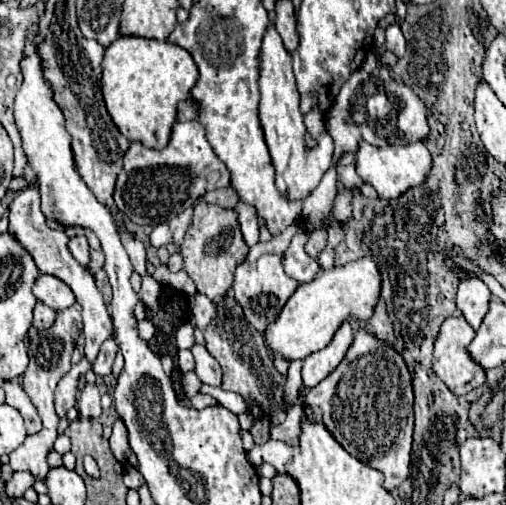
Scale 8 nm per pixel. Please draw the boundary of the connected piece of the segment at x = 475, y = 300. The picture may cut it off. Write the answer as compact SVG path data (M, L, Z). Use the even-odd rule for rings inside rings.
M456 273L460 279L458 285L458 295L456 295L456 303L458 309L462 311L462 315L466 317L466 321L478 329L484 315L488 313L488 303L490 303L490 289L484 285L484 281L480 279L472 279L464 273Z

